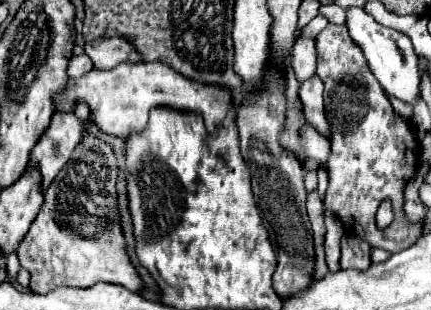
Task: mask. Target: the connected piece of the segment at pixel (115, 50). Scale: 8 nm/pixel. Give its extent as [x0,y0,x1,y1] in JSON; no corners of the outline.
[85,39,139,69]

